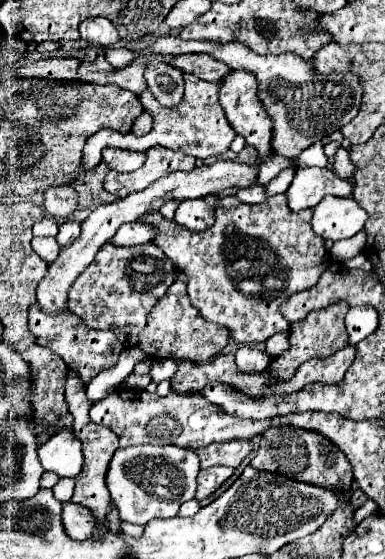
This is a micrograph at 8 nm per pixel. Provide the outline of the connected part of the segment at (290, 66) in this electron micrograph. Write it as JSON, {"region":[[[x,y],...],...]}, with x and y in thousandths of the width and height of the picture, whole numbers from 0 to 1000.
{"region":[[[421,64],[384,86],[343,93],[332,86],[270,88],[270,102],[296,122],[338,118],[369,97],[410,97],[410,100],[473,100],[473,97],[545,97],[561,107],[587,111],[608,125],[644,125],[670,143],[670,172],[696,197],[712,218],[712,268],[727,279],[769,283],[779,272],[805,265],[821,254],[836,254],[857,240],[888,233],[914,211],[930,204],[940,190],[940,154],[935,140],[919,129],[862,129],[831,132],[810,118],[805,107],[790,107],[769,97],[722,97],[722,100],[675,100],[644,89],[644,82],[623,82],[623,75],[597,75],[592,82],[571,82],[556,75],[483,75],[462,64]]]}

